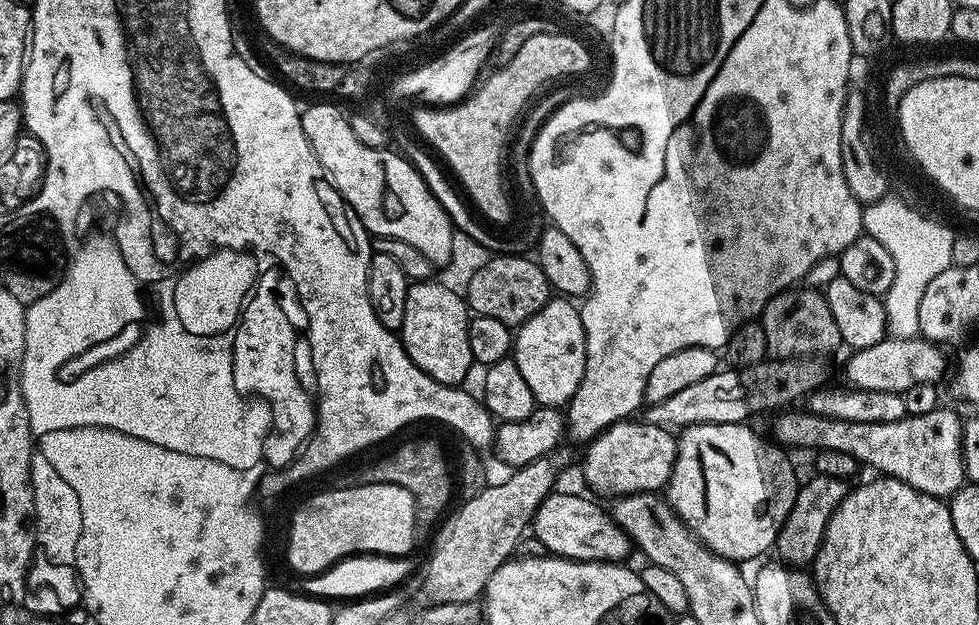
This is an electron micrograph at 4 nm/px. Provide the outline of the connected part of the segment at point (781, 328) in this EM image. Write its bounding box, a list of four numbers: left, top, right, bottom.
[762,286,842,360]

